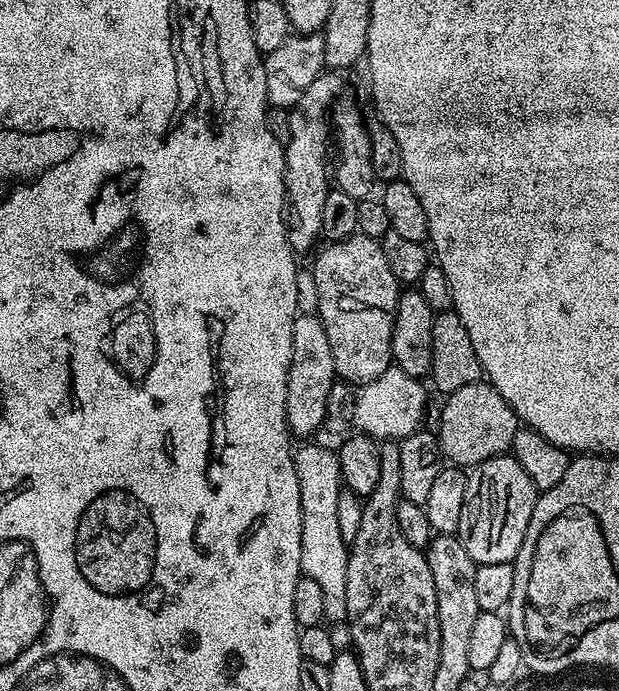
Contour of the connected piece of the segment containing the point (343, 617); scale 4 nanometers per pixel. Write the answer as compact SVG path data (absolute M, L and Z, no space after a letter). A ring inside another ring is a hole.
M304 442L304 444L295 449L294 459L296 462L296 473L298 474L298 486L300 487L300 493L302 494L302 558L300 559L300 570L303 575L314 578L314 582L318 582L318 586L322 589L322 594L325 595L326 601L326 614L324 615L325 621L331 622L331 620L340 620L340 622L347 621L348 615L346 614L346 566L348 565L348 550L349 545L345 544L342 540L342 535L338 530L338 517L337 517L337 505L338 494L342 489L342 481L340 479L340 457L335 451L332 452L324 444L308 444L312 442Z

